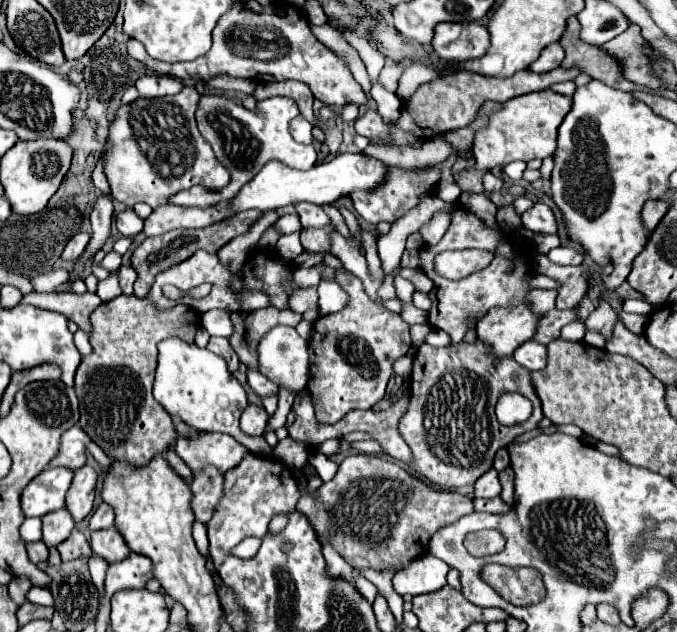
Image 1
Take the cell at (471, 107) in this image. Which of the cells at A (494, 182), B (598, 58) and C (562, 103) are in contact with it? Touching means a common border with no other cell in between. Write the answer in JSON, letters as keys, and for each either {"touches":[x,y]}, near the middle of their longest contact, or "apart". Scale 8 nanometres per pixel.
{"A":"apart","B":{"touches":[570,69]},"C":{"touches":[525,94]}}

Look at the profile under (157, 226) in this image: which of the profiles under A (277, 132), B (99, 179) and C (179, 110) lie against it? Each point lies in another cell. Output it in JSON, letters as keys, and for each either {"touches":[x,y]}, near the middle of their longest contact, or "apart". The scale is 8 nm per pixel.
{"A":{"touches":[195,207]},"B":"apart","C":{"touches":[159,206]}}

